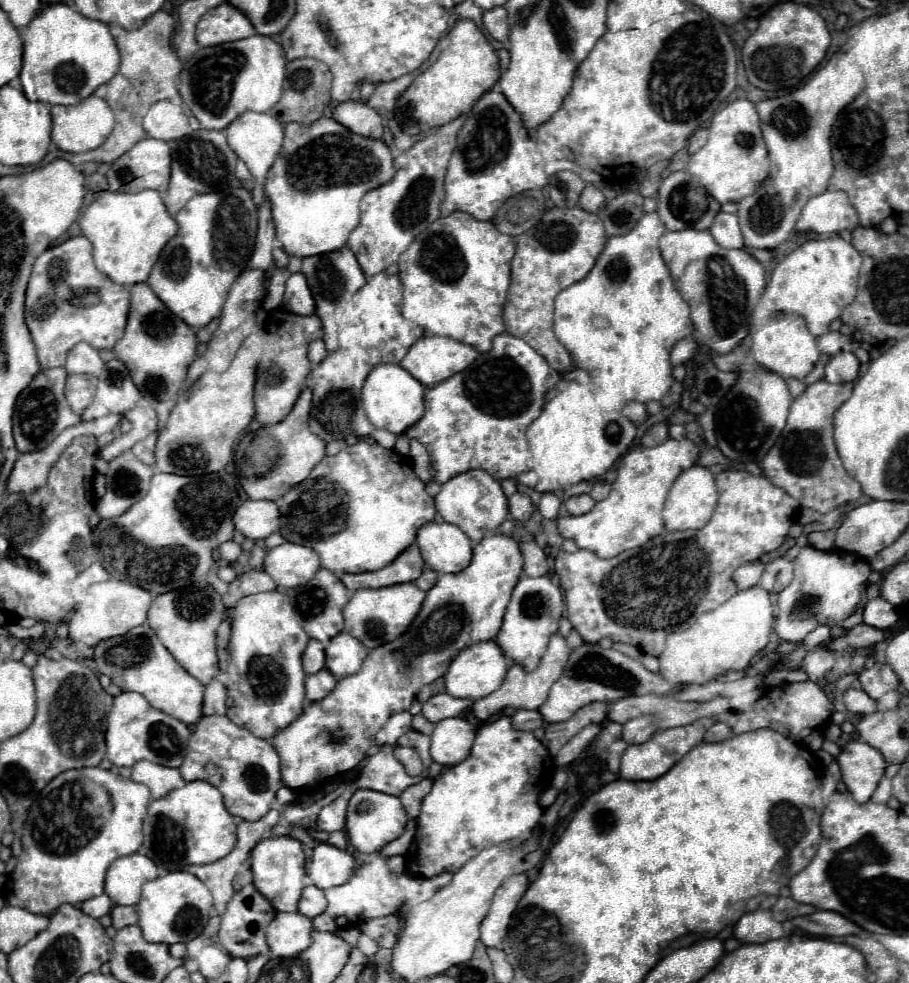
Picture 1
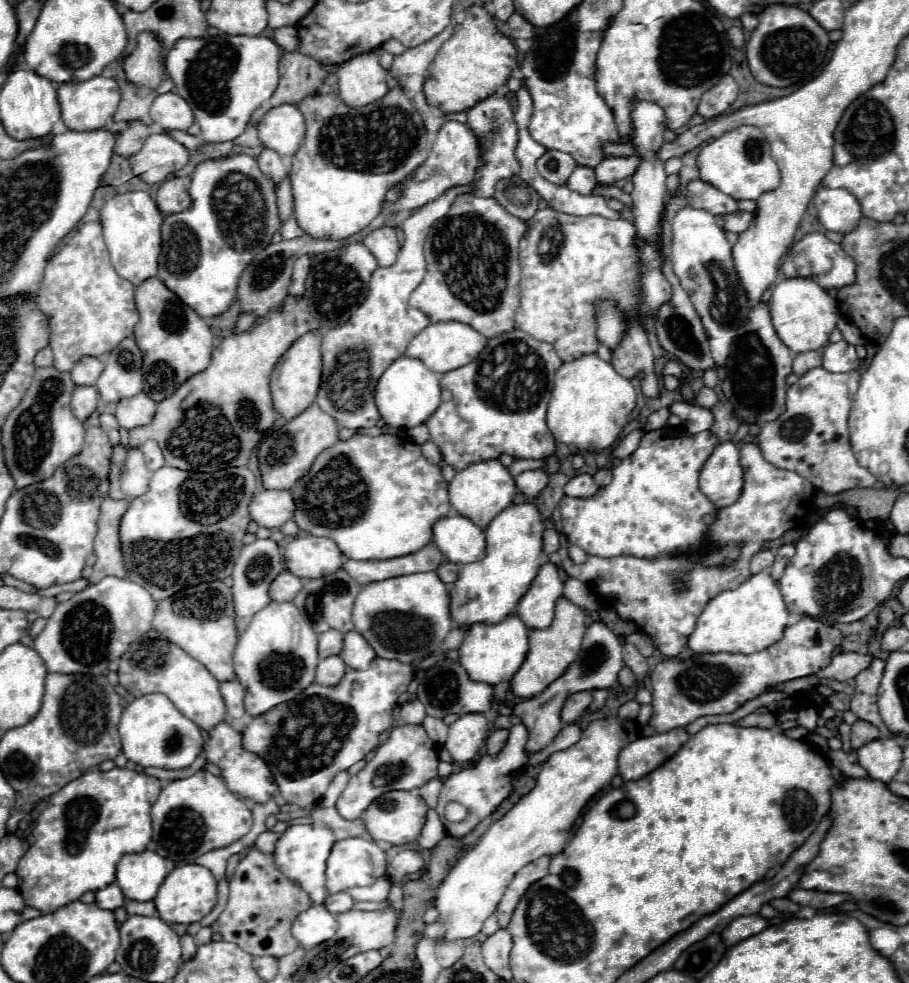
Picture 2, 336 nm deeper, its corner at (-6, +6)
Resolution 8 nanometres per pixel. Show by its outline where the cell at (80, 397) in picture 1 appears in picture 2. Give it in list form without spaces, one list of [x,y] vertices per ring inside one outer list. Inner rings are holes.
[[[76,387],[74,389],[72,403],[70,403],[70,409],[72,409],[74,417],[78,417],[80,421],[86,421],[94,413],[96,405],[98,405],[96,387]]]

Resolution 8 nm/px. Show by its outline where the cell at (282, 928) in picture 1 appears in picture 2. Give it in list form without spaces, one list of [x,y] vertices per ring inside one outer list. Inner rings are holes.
[[[312,905],[298,915],[292,925],[292,935],[300,941],[304,949],[312,949],[314,945],[320,945],[334,937],[336,929],[336,917],[324,905]]]

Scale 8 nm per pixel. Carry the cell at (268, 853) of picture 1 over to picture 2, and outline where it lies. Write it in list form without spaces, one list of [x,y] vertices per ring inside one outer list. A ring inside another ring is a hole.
[[[318,823],[292,825],[292,827],[288,827],[282,833],[280,841],[276,843],[276,849],[274,849],[276,867],[290,881],[300,885],[310,895],[312,903],[324,903],[324,899],[326,899],[326,885],[324,885],[326,877],[324,877],[324,871],[326,871],[326,859],[328,859],[328,855],[332,851],[334,843],[336,843],[334,831],[324,827],[324,825],[318,825]]]

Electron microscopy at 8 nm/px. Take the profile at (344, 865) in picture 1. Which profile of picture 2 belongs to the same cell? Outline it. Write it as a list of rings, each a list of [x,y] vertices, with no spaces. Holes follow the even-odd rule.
[[[350,837],[336,841],[326,869],[328,893],[372,885],[386,875],[386,853],[370,839]]]

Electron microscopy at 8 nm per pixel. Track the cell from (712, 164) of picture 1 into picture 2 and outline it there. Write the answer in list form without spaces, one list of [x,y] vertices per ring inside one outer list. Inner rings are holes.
[[[738,127],[704,145],[698,155],[698,167],[702,181],[714,185],[736,201],[756,201],[762,193],[774,191],[780,185],[780,171],[770,155],[770,143],[758,127]]]

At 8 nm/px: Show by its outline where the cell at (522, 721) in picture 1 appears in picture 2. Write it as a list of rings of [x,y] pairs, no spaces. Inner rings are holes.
[[[496,729],[496,731],[488,737],[488,741],[486,741],[486,745],[488,745],[486,753],[488,753],[488,755],[498,753],[498,751],[504,747],[506,739],[508,739],[508,731],[506,731],[506,729]]]

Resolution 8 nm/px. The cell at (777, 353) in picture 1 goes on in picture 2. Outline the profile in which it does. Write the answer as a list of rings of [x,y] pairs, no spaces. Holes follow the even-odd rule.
[[[792,277],[782,279],[774,287],[770,299],[770,315],[782,343],[794,353],[804,353],[822,349],[828,343],[828,333],[832,333],[832,329],[840,319],[840,309],[838,301],[816,281],[810,281],[810,277]]]

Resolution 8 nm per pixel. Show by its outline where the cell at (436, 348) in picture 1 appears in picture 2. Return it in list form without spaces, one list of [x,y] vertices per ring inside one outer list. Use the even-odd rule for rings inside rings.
[[[430,321],[430,325],[410,341],[406,355],[420,359],[428,369],[436,373],[446,373],[474,361],[478,353],[482,353],[482,349],[486,347],[486,343],[488,339],[482,337],[482,333],[478,333],[470,325],[458,321],[440,321],[440,323]]]

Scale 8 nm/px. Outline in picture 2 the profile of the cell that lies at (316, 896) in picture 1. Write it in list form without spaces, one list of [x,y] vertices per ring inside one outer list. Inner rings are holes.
[[[336,893],[336,895],[328,895],[324,905],[326,905],[326,909],[330,913],[334,913],[336,923],[338,923],[338,915],[346,913],[346,911],[350,911],[354,907],[354,899],[348,893]]]

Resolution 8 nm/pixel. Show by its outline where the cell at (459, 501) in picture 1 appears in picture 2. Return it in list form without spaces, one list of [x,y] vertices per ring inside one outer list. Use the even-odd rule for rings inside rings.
[[[490,459],[490,461],[480,461],[474,465],[468,465],[466,469],[458,471],[454,475],[454,479],[450,481],[448,493],[450,493],[450,505],[460,515],[474,521],[474,525],[478,525],[480,529],[486,529],[486,525],[502,509],[506,509],[512,503],[512,499],[516,495],[516,485],[514,485],[514,479],[508,473],[508,469],[498,459]]]

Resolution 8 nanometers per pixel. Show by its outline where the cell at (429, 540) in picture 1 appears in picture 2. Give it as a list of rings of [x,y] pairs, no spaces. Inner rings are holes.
[[[462,515],[442,517],[434,525],[434,543],[452,563],[480,561],[486,553],[484,531]]]

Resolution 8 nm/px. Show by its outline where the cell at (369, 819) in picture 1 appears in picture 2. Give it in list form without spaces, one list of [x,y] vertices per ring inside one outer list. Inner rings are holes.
[[[390,791],[378,797],[362,815],[366,829],[374,841],[388,841],[392,845],[408,845],[416,841],[426,821],[428,805],[416,791]]]

